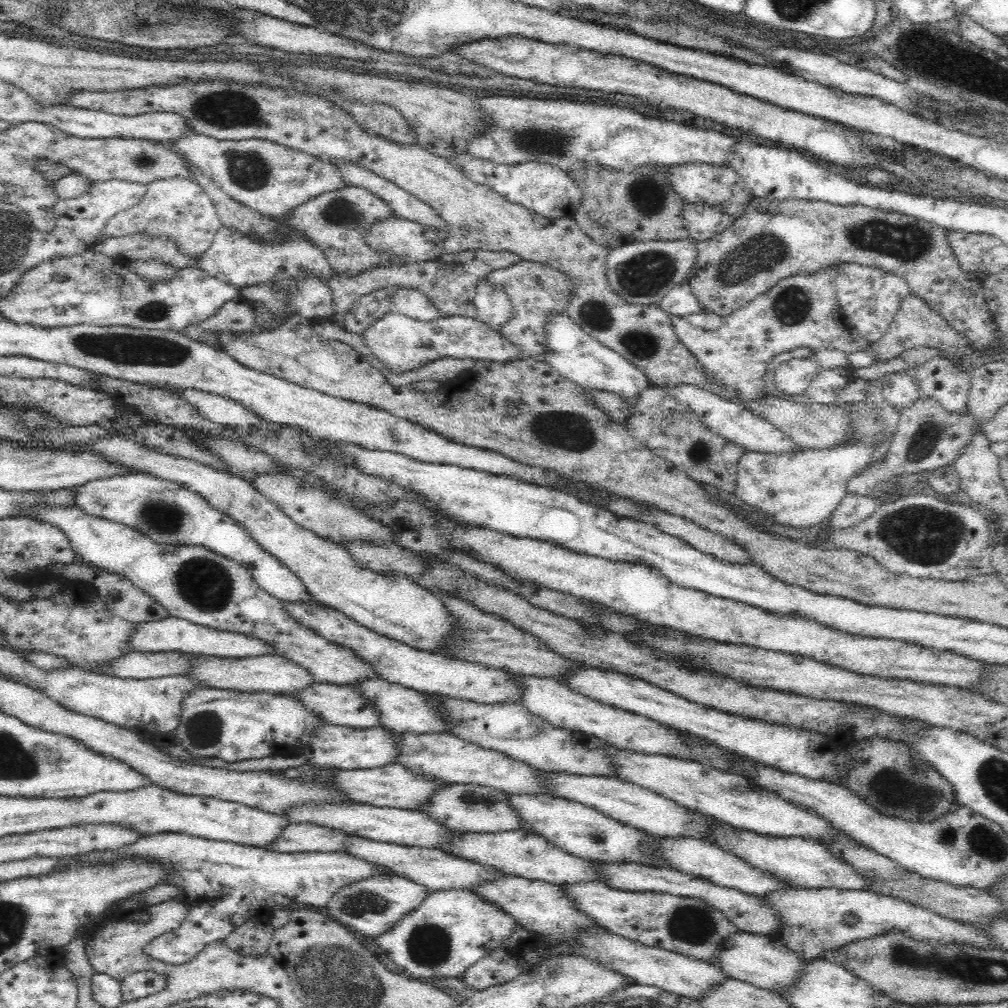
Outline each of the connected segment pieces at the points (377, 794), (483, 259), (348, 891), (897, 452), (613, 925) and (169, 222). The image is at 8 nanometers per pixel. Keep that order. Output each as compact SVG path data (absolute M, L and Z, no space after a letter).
M398 763L366 770L341 770L336 771L335 774L337 775L333 786L339 792L345 792L353 802L402 810L419 810L420 807L431 801L431 798L438 791L448 785L453 785L437 778L430 778L425 774L413 774L407 766L402 766Z
M467 249L461 253L447 253L444 257L432 261L392 264L391 266L362 270L360 274L339 274L333 270L330 274L329 287L333 292L334 312L344 314L364 294L378 288L392 289L394 286L405 286L423 292L438 309L441 316L476 317L473 303L476 286L482 277L486 277L495 269L508 268L520 262L518 255L508 251L492 251L487 249Z
M370 877L341 888L326 908L330 911L328 916L334 921L377 939L390 932L400 920L404 920L404 916L416 912L432 893L425 886L404 877Z
M932 397L915 400L900 412L900 428L888 444L888 451L881 462L868 464L864 469L850 476L846 493L856 495L875 495L884 483L889 484L898 479L922 471L933 471L951 465L957 460L961 451L967 446L977 426L975 419L968 413L958 416L950 414L940 407Z
M598 881L562 887L578 905L578 909L593 918L602 929L646 947L675 952L708 964L718 964L719 954L728 946L728 940L742 934L724 913L700 899L664 892L629 892L610 888Z
M184 177L156 179L146 185L142 200L122 212L116 212L102 228L105 238L124 238L126 236L147 236L149 240L166 238L178 247L178 253L194 259L204 254L212 245L219 228L222 227L215 204L194 180Z

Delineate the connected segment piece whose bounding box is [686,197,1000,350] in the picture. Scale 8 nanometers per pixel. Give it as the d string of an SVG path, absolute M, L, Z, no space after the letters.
M753 197L744 208L744 214L737 217L724 232L706 242L693 242L696 262L686 281L706 311L712 311L725 318L735 310L746 306L756 296L760 296L779 279L786 278L790 274L810 274L837 261L870 265L903 278L908 283L910 295L924 300L936 314L939 314L956 332L964 335L975 348L994 350L994 346L1000 344L1000 339L992 315L988 313L982 285L971 280L960 268L947 234L948 231L941 226L892 210L794 199L776 203Z

